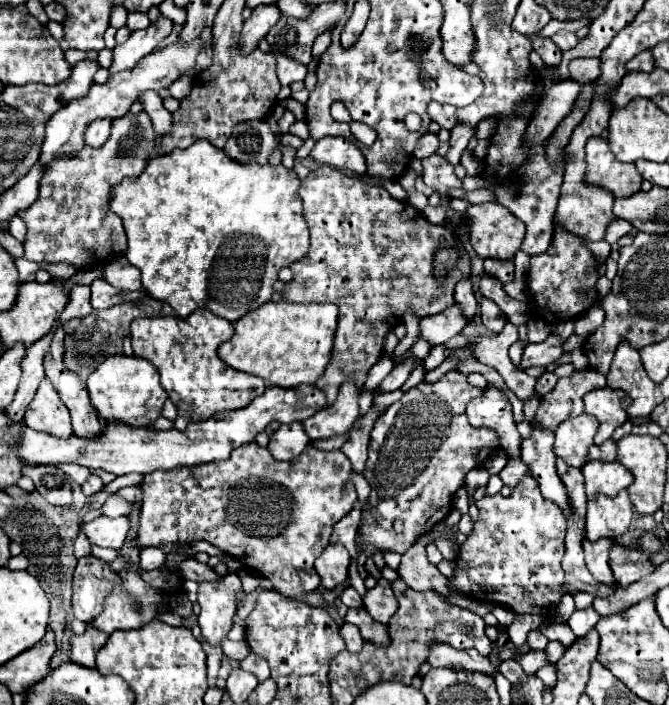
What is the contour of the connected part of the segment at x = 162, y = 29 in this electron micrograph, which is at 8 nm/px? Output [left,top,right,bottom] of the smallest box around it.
[109,14,173,74]

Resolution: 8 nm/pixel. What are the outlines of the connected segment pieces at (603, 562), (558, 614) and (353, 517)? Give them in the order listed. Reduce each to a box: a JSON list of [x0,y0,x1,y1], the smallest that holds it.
[[583,538,619,588],[552,594,575,623],[331,508,361,556]]

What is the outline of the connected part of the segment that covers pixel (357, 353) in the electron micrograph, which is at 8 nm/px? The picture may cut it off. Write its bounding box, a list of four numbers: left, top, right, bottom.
[281,166,471,406]

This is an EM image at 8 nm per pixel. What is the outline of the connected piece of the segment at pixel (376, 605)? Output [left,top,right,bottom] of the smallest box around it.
[363,578,397,624]

